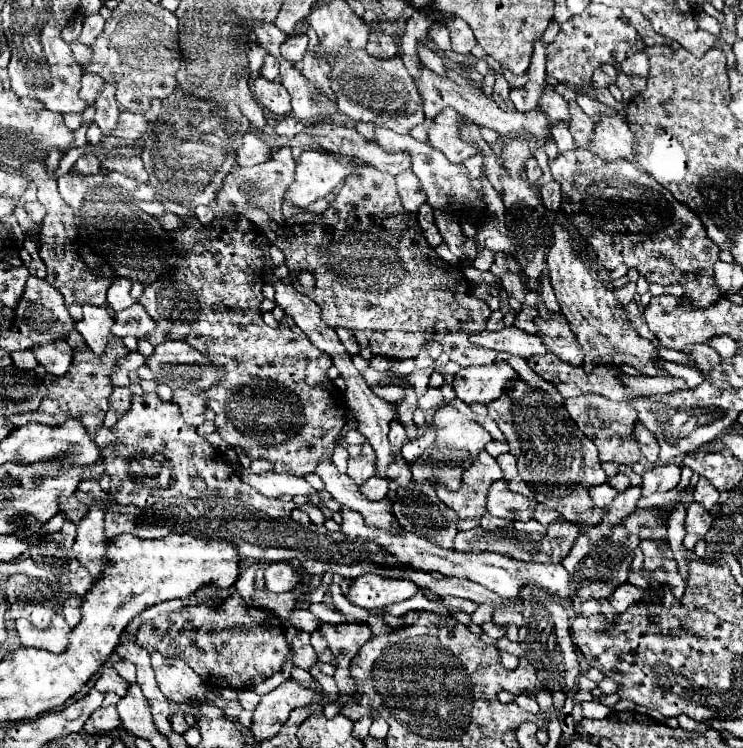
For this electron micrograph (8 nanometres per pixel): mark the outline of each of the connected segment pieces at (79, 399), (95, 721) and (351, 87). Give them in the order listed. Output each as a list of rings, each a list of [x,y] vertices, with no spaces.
[[[117,336],[111,338],[109,350],[101,358],[97,358],[91,350],[77,350],[75,348],[73,364],[71,364],[69,374],[65,374],[65,376],[47,374],[43,378],[45,386],[49,388],[49,394],[43,398],[41,406],[31,414],[25,414],[25,416],[17,414],[15,418],[11,416],[11,420],[15,422],[15,426],[27,424],[27,422],[39,422],[39,424],[47,424],[47,426],[61,426],[67,420],[77,420],[75,414],[85,414],[85,412],[95,412],[95,410],[101,410],[103,420],[105,420],[105,412],[109,408],[109,394],[113,392],[111,374],[117,370],[117,360],[125,354],[127,354],[127,350]]]
[[[115,706],[97,708],[85,722],[87,732],[109,732],[119,726],[121,726],[121,722],[119,722],[119,714],[117,714]]]
[[[341,48],[337,56],[327,58],[327,64],[331,66],[329,80],[337,98],[337,106],[353,120],[375,122],[377,126],[385,126],[397,134],[407,134],[413,126],[425,120],[423,100],[401,58],[377,60],[365,50],[351,52],[349,48]]]

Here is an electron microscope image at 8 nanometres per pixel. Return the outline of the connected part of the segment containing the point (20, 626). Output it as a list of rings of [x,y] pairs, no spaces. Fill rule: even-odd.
[[[55,616],[51,620],[51,626],[47,630],[39,630],[35,628],[29,620],[19,618],[17,620],[17,634],[21,638],[23,646],[31,646],[31,648],[43,648],[49,650],[53,654],[59,654],[67,648],[69,644],[69,634],[71,628],[67,626],[67,622],[63,620],[63,616]]]

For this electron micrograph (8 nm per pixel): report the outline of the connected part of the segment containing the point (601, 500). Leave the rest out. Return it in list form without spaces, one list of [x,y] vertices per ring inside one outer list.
[[[605,482],[605,484],[599,484],[599,486],[591,486],[591,488],[589,488],[589,496],[591,496],[593,504],[595,504],[595,506],[599,506],[599,508],[609,506],[609,502],[615,498],[615,494],[617,494],[617,490],[615,490],[613,486],[609,486],[607,482]]]

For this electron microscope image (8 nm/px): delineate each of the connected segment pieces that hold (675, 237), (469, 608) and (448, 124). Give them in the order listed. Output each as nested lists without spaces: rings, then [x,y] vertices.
[[[589,150],[559,154],[551,162],[551,174],[561,184],[561,210],[569,216],[595,262],[607,270],[615,270],[619,264],[637,268],[647,282],[663,286],[679,282],[685,288],[685,296],[699,308],[719,300],[719,288],[713,278],[719,248],[707,238],[701,220],[671,198],[671,192],[663,190],[651,176],[623,160],[603,162]]]
[[[450,595],[441,596],[441,598],[439,598],[439,602],[441,602],[441,604],[444,604],[445,606],[449,606],[454,609],[464,611],[470,615],[478,607],[477,604],[475,604],[474,602],[472,602],[470,600],[455,597],[455,596],[450,596]]]
[[[445,108],[441,114],[435,116],[429,130],[429,144],[441,150],[453,164],[461,164],[477,154],[475,146],[467,146],[459,138],[459,114],[453,108]]]

